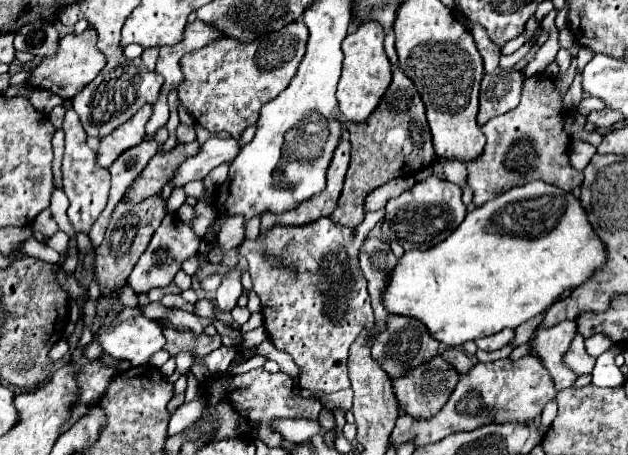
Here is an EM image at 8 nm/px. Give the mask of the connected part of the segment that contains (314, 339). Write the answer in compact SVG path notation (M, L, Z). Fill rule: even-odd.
M385 208L369 212L365 216L365 222L359 228L345 228L341 224L331 222L329 218L319 218L305 226L279 226L275 224L267 234L259 234L255 240L245 238L239 244L239 254L247 258L249 262L249 274L253 280L253 290L261 298L261 314L263 314L263 326L271 338L271 342L291 354L295 364L299 366L299 386L307 390L317 392L337 392L343 388L349 388L347 378L347 356L351 344L357 340L357 336L363 330L369 330L371 336L377 334L375 316L371 308L371 300L367 294L367 280L361 274L359 268L359 248L363 240L367 238L369 230L381 222L385 216ZM263 252L269 252L275 260L287 260L289 270L279 270L271 260L263 256Z

